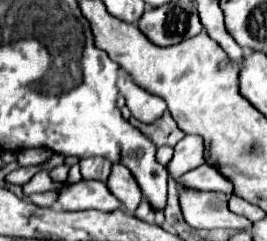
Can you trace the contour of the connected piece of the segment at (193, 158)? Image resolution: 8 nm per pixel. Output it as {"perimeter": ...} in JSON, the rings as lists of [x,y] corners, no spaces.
{"perimeter":[[[185,136],[181,142],[177,142],[173,158],[169,160],[167,172],[171,178],[177,178],[197,166],[201,166],[203,160],[203,140],[199,136]]]}

